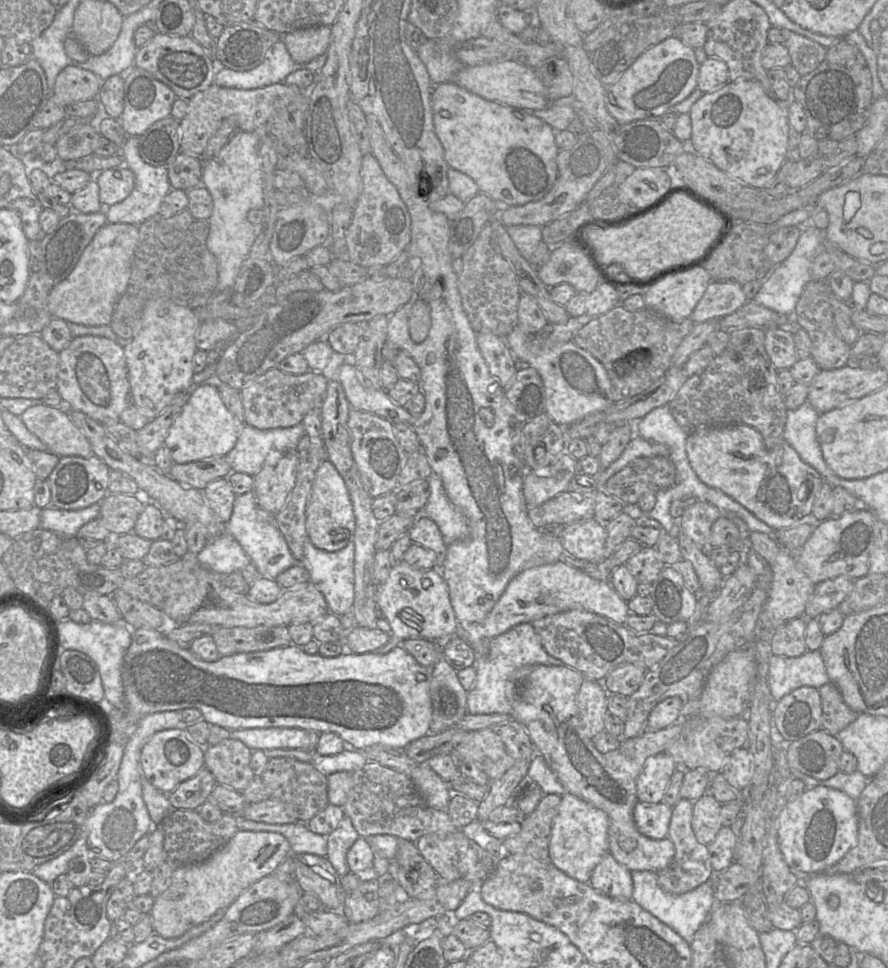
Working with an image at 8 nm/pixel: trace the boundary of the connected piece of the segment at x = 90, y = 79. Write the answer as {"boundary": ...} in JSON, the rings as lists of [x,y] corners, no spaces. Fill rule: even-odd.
{"boundary":[[[66,66],[56,77],[52,100],[67,107],[78,101],[97,99],[103,81],[89,70]]]}

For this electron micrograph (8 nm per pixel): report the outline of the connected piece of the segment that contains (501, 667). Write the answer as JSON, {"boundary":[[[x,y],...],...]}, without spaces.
{"boundary":[[[532,623],[519,624],[506,633],[492,639],[489,653],[485,657],[477,657],[474,664],[476,685],[467,694],[468,713],[474,715],[511,715],[511,698],[515,688],[514,673],[522,667],[536,664],[555,667],[566,666],[562,661],[547,653]]]}

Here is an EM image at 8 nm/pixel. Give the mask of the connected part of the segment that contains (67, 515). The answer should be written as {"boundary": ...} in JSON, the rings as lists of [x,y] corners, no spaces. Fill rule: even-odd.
{"boundary":[[[100,503],[81,510],[46,507],[41,511],[39,528],[54,532],[62,537],[75,537],[83,525],[99,517]]]}

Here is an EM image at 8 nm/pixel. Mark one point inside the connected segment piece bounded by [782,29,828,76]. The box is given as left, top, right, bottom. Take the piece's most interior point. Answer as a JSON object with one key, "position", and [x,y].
{"position":[806,55]}

